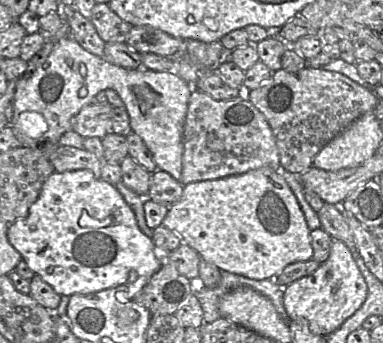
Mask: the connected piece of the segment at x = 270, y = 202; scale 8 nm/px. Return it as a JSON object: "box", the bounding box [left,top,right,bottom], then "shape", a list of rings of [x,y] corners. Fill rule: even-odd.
{"box":[162,168,313,280],"shape":[[[260,168],[245,174],[184,185],[181,199],[169,206],[162,224],[175,233],[182,244],[194,249],[200,258],[229,272],[255,280],[276,278],[288,265],[313,257],[310,229],[304,213],[281,171]]]}

